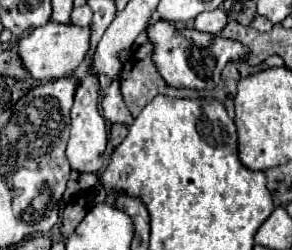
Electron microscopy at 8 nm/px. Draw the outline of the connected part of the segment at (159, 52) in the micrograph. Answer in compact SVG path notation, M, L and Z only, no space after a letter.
M157 20L147 28L149 42L153 44L151 60L161 74L161 78L171 88L193 88L193 90L207 90L211 92L219 80L221 72L227 62L241 60L247 54L247 48L235 40L227 40L221 36L205 34L195 28L175 28L167 20Z

